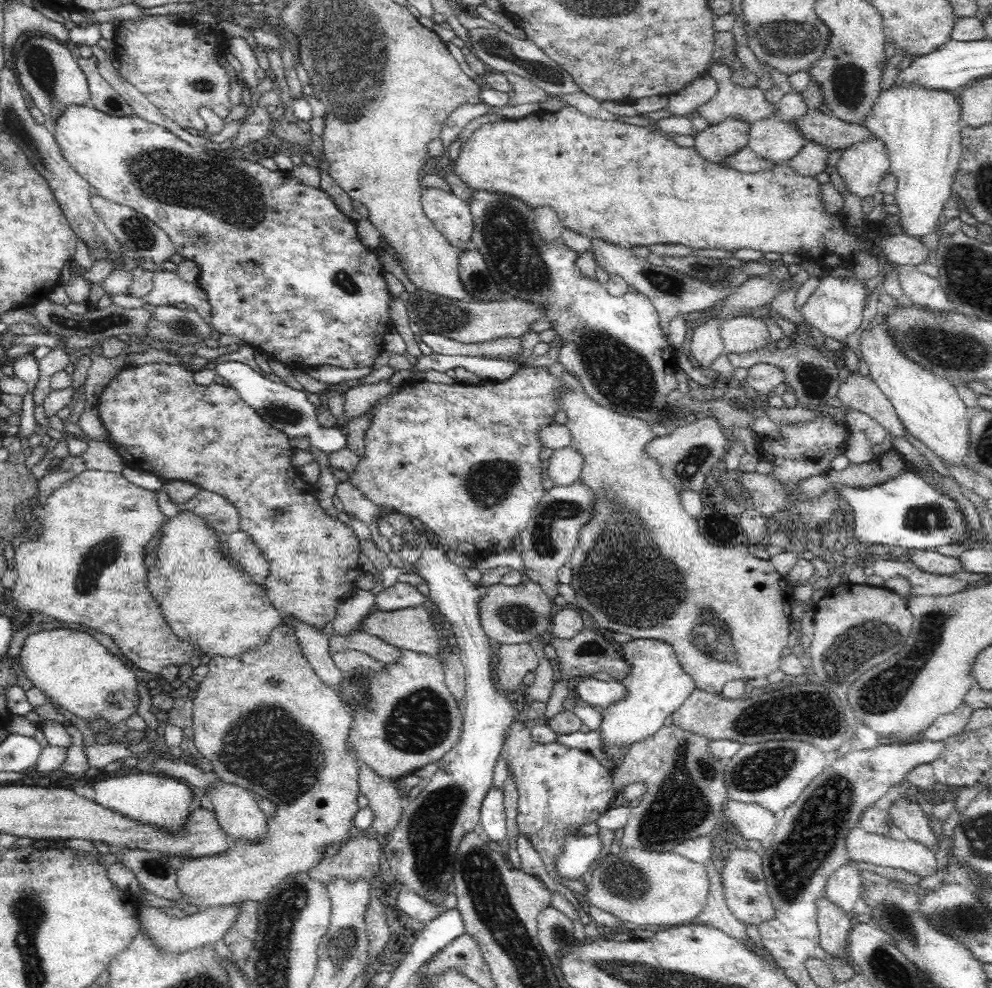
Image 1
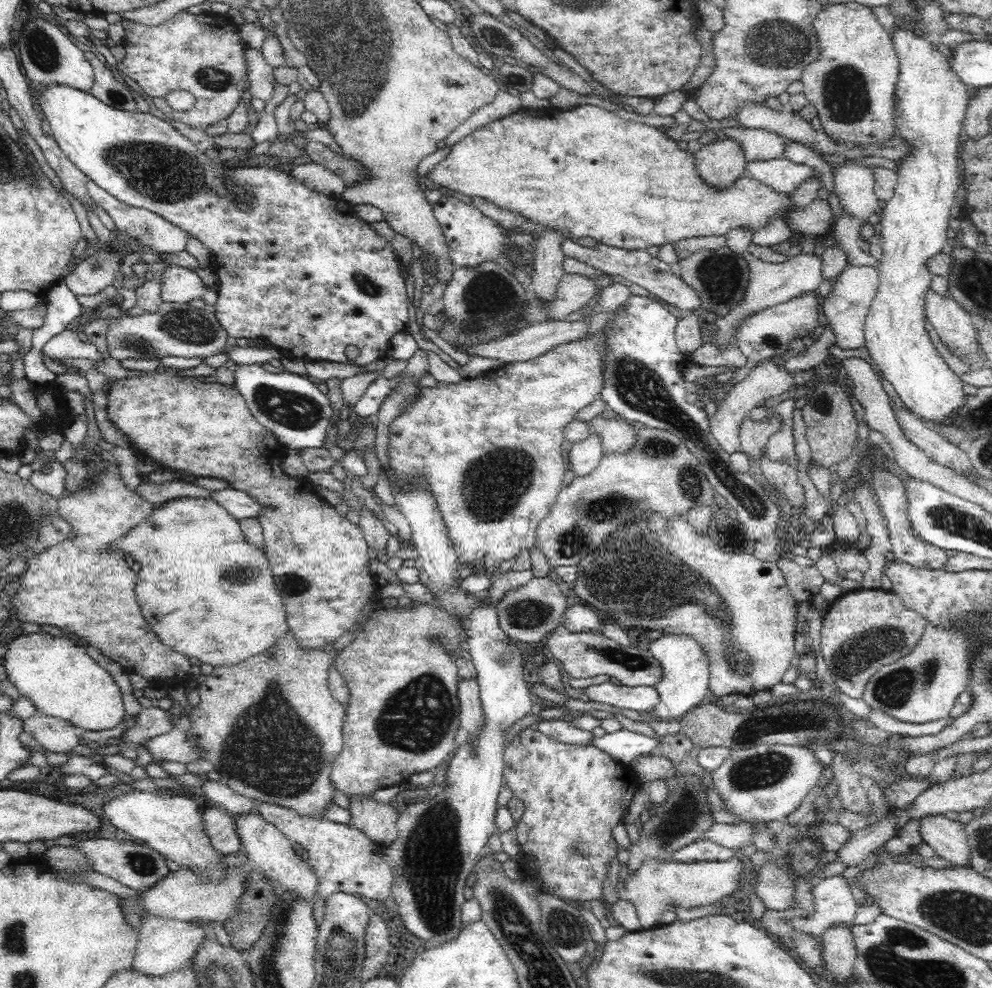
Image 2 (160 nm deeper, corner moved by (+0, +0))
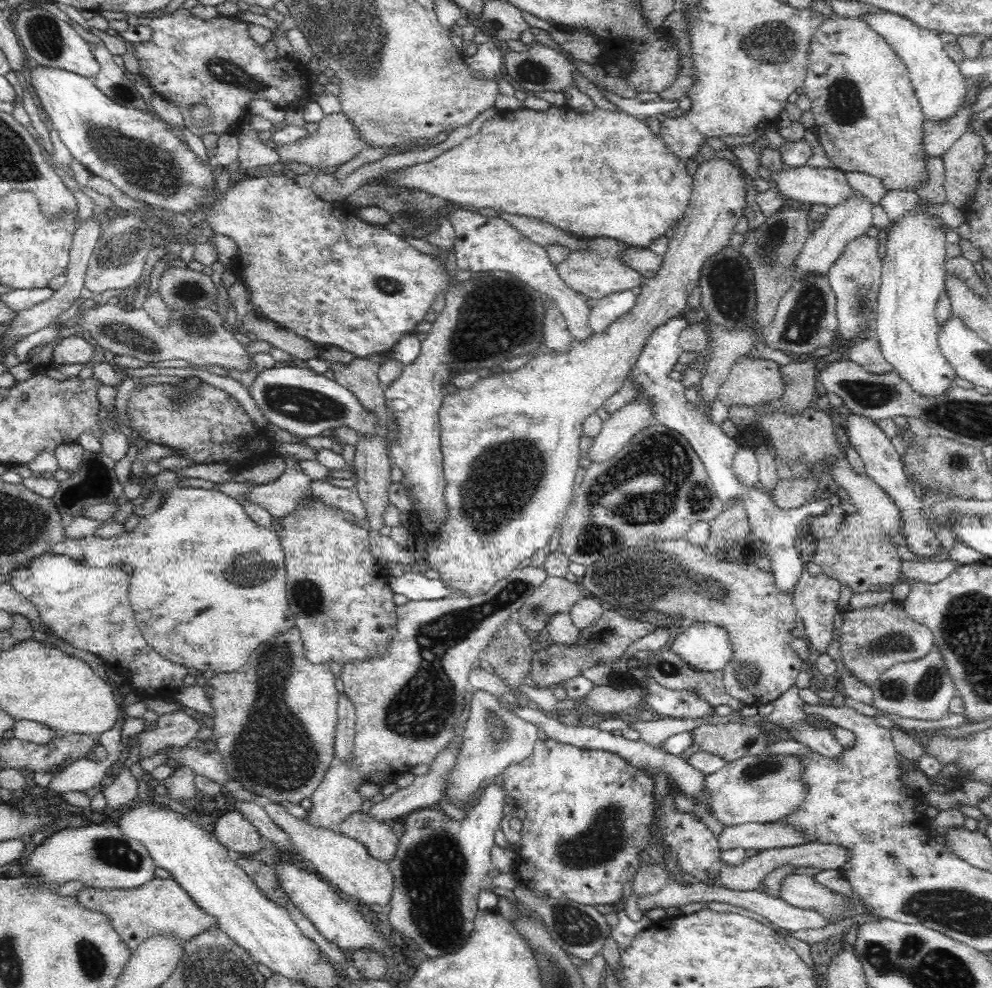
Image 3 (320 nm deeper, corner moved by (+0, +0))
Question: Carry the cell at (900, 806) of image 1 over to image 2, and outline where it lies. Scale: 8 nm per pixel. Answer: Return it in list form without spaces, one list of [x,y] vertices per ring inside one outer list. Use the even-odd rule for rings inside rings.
[[[927,814],[920,817],[918,834],[934,849],[937,856],[949,860],[954,865],[966,867],[969,848],[964,829],[958,821],[941,814]]]

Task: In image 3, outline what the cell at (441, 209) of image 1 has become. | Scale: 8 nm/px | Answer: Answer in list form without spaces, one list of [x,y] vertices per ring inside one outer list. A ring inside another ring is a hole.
[[[466,207],[464,210],[462,208],[450,208],[448,212],[444,212],[444,218],[450,222],[456,233],[453,245],[454,254],[456,254],[455,262],[459,270],[509,272],[539,294],[546,294],[556,302],[562,311],[567,329],[573,339],[582,340],[592,334],[591,330],[587,328],[590,309],[586,304],[587,300],[577,296],[564,285],[557,270],[549,261],[545,248],[524,237],[502,218],[482,216],[473,209],[470,212],[470,210],[466,210]]]

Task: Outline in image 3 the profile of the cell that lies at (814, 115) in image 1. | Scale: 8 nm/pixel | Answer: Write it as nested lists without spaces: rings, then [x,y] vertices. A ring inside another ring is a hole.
[[[971,103],[964,104],[964,108],[951,118],[944,120],[943,123],[924,122],[921,130],[922,154],[929,158],[941,156],[949,150],[952,145],[960,138],[960,135],[968,128],[968,120],[972,114]]]

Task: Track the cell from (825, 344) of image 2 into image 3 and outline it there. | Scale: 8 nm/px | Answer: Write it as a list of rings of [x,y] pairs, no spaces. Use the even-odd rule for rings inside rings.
[[[866,234],[850,241],[827,274],[828,282],[830,282],[835,293],[834,297],[836,297],[835,313],[838,326],[833,338],[835,338],[835,342],[838,342],[838,345],[852,338],[860,329],[863,329],[864,323],[872,321],[872,312],[877,304],[881,277],[881,259],[878,257],[877,248],[878,241]],[[858,294],[863,294],[863,296],[867,294],[871,301],[871,308],[866,310],[864,314],[859,314],[859,310],[857,310]]]

